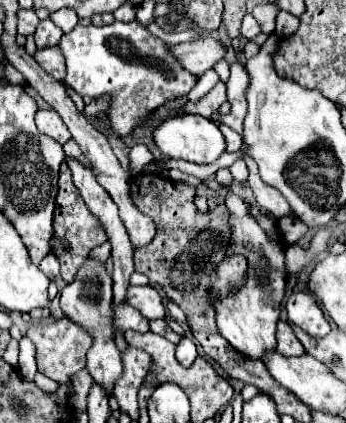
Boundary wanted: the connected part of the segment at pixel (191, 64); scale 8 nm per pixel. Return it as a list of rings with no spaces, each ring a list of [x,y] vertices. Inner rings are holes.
[[[201,37],[193,43],[179,43],[179,45],[167,45],[171,55],[179,61],[179,65],[185,71],[191,71],[193,75],[201,75],[209,71],[217,61],[223,59],[223,45],[211,37]]]

